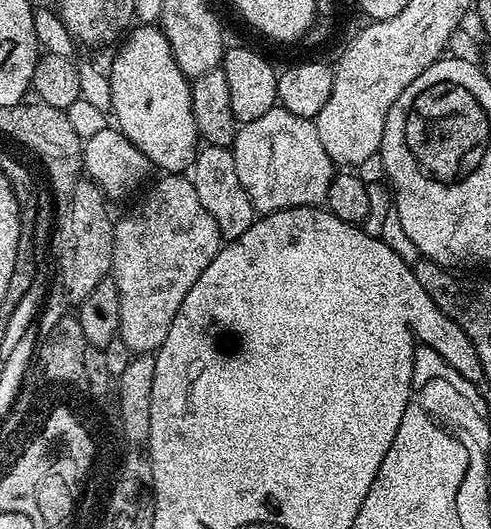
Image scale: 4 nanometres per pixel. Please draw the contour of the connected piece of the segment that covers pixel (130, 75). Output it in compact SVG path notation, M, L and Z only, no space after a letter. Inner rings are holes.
M136 25L126 38L117 48L120 49L107 74L114 123L156 169L161 168L165 174L186 173L195 162L199 148L190 81L177 68L169 42L158 25Z

